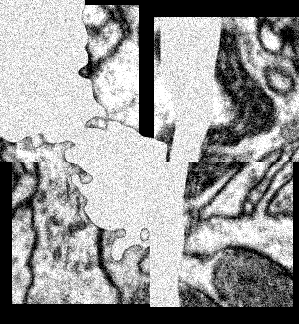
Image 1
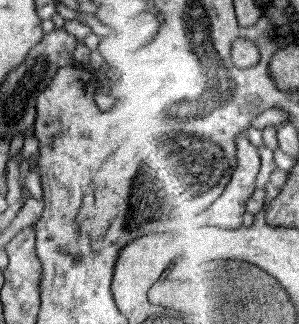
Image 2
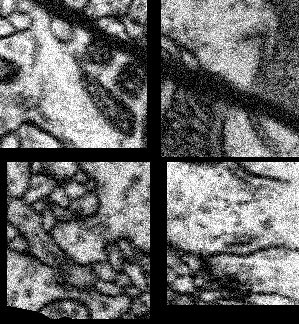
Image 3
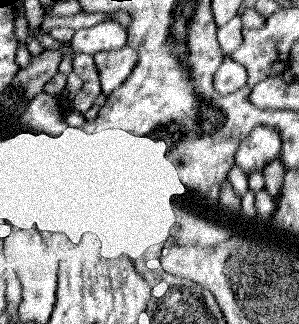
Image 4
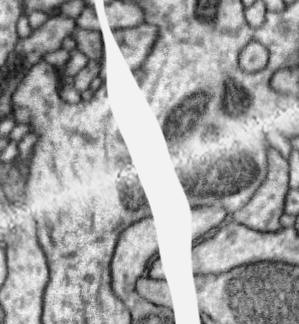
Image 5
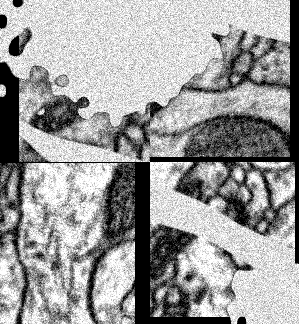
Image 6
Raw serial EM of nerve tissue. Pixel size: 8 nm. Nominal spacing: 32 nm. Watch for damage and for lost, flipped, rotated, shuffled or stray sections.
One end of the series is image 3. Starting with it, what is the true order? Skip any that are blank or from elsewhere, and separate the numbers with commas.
3, 5, 4, 6, 2, 1

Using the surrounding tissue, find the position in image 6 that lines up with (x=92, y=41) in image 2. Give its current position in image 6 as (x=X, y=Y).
(x=240, y=175)

